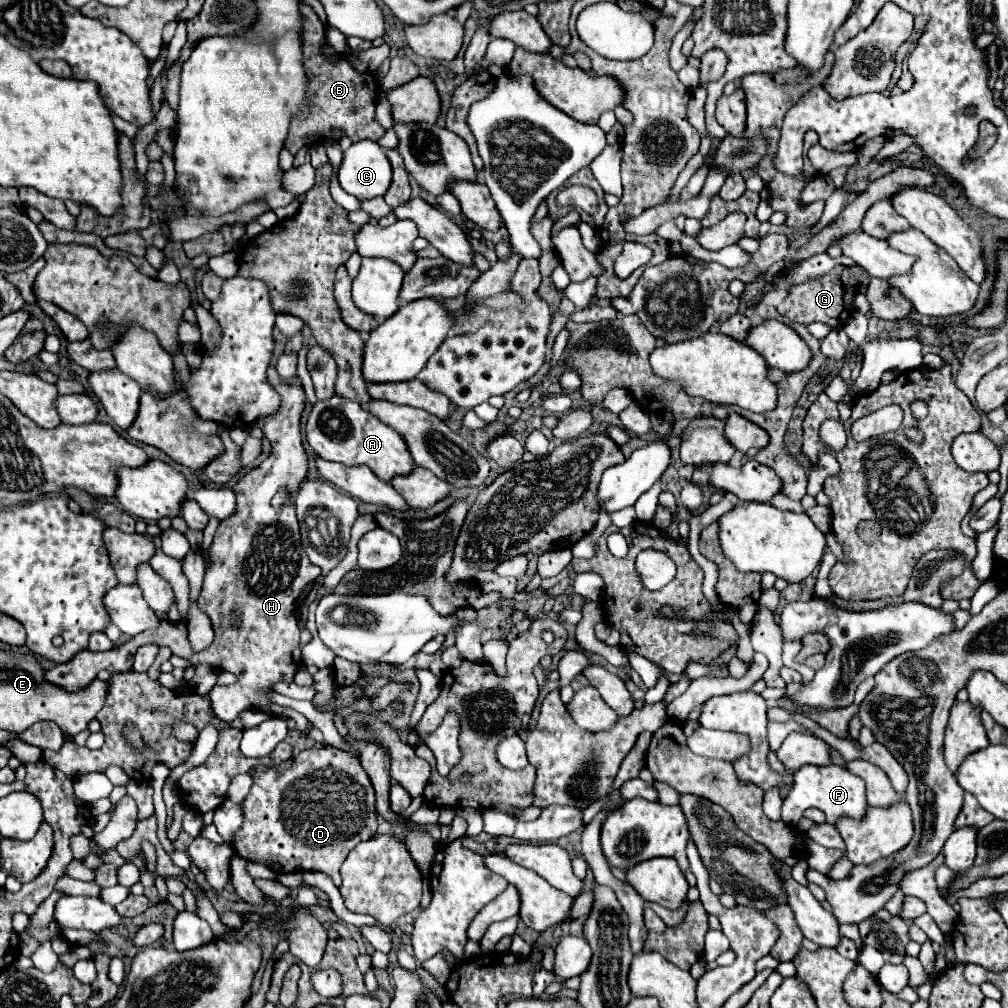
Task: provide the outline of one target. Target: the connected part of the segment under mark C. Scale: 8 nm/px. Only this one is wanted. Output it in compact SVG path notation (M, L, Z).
M358 141L344 151L338 171L342 189L360 201L384 195L390 187L392 167L376 141Z

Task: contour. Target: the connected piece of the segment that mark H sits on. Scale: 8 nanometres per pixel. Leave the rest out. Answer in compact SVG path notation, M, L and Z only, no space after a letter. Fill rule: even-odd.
M268 367L268 379L272 387L282 395L282 407L280 413L268 419L260 419L256 421L256 425L272 443L272 453L262 461L260 467L252 469L236 483L234 493L238 509L236 515L222 521L214 533L210 547L212 565L206 569L202 593L198 599L200 609L206 611L212 619L216 633L214 643L208 649L194 653L188 641L186 623L172 625L166 619L160 619L160 625L156 629L144 631L116 649L104 653L82 651L72 661L52 667L50 671L46 671L48 683L60 685L66 691L80 691L80 687L92 683L102 669L110 673L124 673L132 669L136 649L140 645L156 643L158 647L170 647L174 655L190 659L192 663L208 663L238 677L232 687L210 693L214 715L222 721L232 721L244 709L266 709L270 685L294 679L302 664L296 601L300 599L302 591L318 575L322 575L322 569L312 565L308 555L304 555L292 499L308 477L308 455L300 431L300 419L306 405L304 387L298 377L290 381L280 379L274 367ZM280 489L288 491L288 503L276 509L270 501ZM232 613L242 621L240 631L232 629L230 625Z

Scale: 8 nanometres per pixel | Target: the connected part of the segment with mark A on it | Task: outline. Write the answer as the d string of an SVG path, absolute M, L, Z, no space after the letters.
M334 395L328 401L320 401L312 407L306 423L306 439L318 457L326 461L336 461L348 467L366 465L382 481L390 481L396 475L408 475L416 467L408 445L398 431L384 425L372 413L364 411L358 403Z

